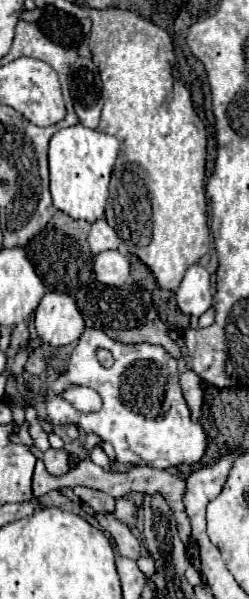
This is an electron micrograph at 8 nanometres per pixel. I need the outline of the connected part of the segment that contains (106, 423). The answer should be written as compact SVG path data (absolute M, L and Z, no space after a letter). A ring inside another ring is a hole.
M86 328L70 356L68 372L48 388L46 410L54 424L76 424L80 430L96 432L102 440L112 442L116 460L122 464L146 464L164 470L180 464L198 464L206 452L206 432L190 418L190 408L178 382L176 360L160 346L120 344L94 328ZM98 348L112 352L112 368L100 366ZM74 386L96 390L102 398L100 412L82 414L62 398L62 392Z

